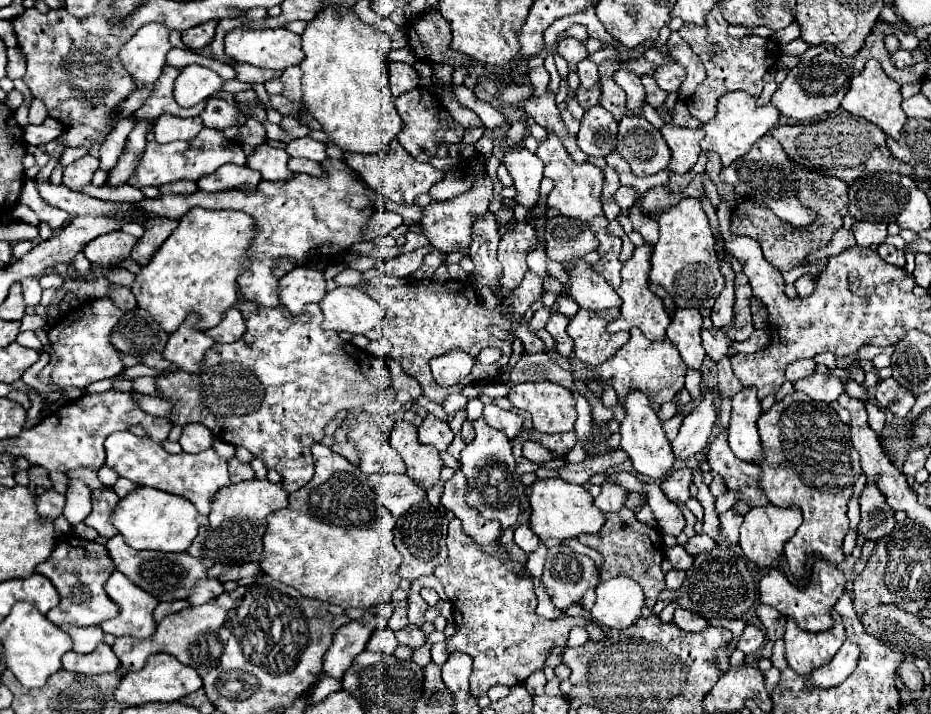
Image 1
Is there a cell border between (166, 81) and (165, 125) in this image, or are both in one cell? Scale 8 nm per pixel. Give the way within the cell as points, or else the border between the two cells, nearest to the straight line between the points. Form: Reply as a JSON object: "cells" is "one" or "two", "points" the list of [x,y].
{"cells":"two","points":[[152,124],[160,116],[162,116],[162,114],[167,113],[172,114],[173,116],[177,116],[178,118],[195,118],[196,116],[199,116]]}

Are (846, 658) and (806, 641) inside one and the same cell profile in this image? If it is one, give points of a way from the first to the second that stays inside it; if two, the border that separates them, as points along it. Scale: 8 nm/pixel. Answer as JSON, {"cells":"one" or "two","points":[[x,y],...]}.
{"cells":"two","points":[[802,676],[810,675],[814,668],[828,664],[836,655],[836,652],[839,652],[840,646],[847,641]]}

